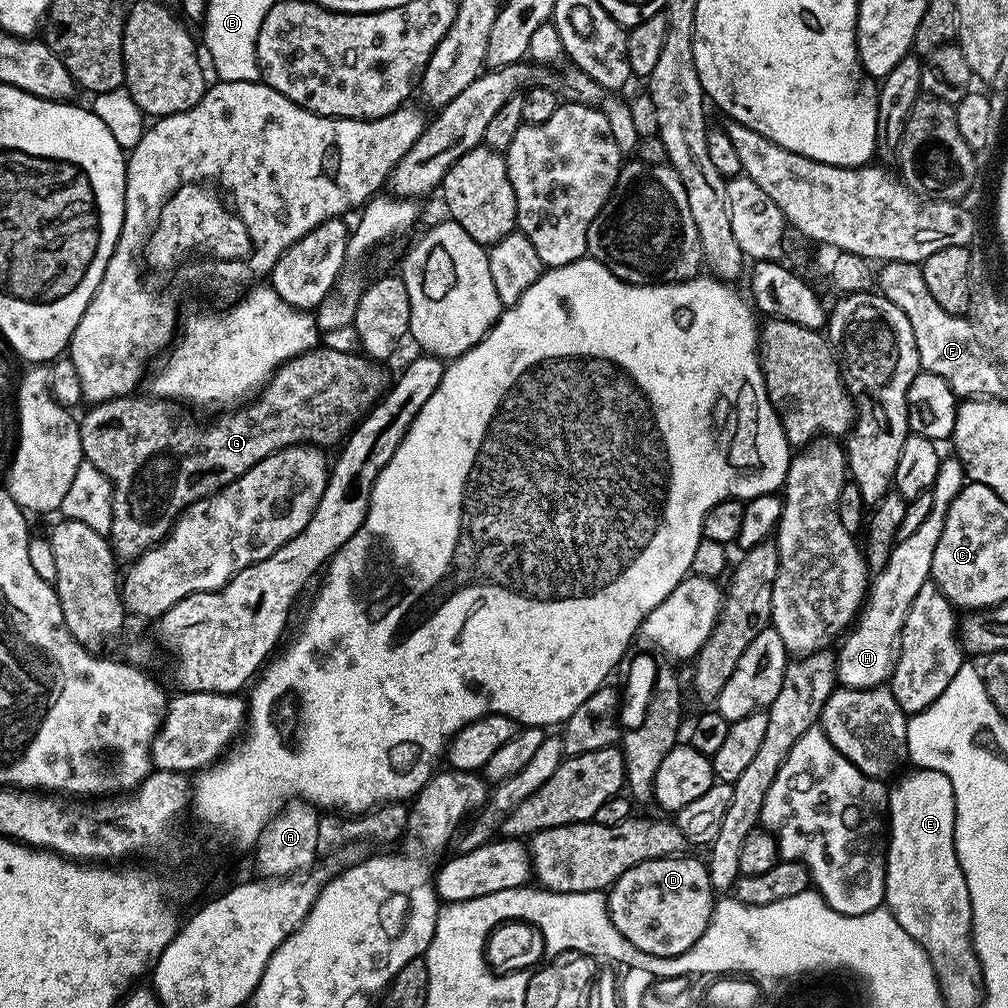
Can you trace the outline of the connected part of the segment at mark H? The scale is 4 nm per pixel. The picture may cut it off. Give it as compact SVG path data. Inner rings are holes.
M954 456L943 457L932 487L932 509L930 514L926 514L926 522L922 522L922 526L918 526L910 538L900 540L888 553L886 566L875 573L866 603L850 631L843 637L844 645L838 648L836 679L843 687L879 688L889 683L892 668L896 664L900 631L918 590L929 583L932 575L930 562L934 562L934 546L938 546L938 538L942 538L946 510L950 510L950 502L954 502L965 483L964 468L960 461Z

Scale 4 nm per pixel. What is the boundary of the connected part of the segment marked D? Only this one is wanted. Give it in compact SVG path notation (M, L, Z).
M689 854L643 860L630 866L612 887L607 889L606 903L610 922L638 950L654 954L665 962L686 954L706 930L712 917L714 893L703 859Z

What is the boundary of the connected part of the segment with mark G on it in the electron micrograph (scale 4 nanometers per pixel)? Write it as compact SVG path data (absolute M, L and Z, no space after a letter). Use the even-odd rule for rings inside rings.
M317 346L309 352L298 354L272 375L260 389L258 398L225 411L209 424L195 424L190 417L184 416L179 403L153 398L148 394L119 396L116 400L91 405L87 409L89 412L78 420L80 441L85 461L102 470L105 478L112 483L110 543L117 557L131 562L147 548L153 548L172 531L172 525L185 508L202 498L213 496L279 448L305 442L339 445L368 409L384 395L390 384L390 379L377 361L356 352Z

